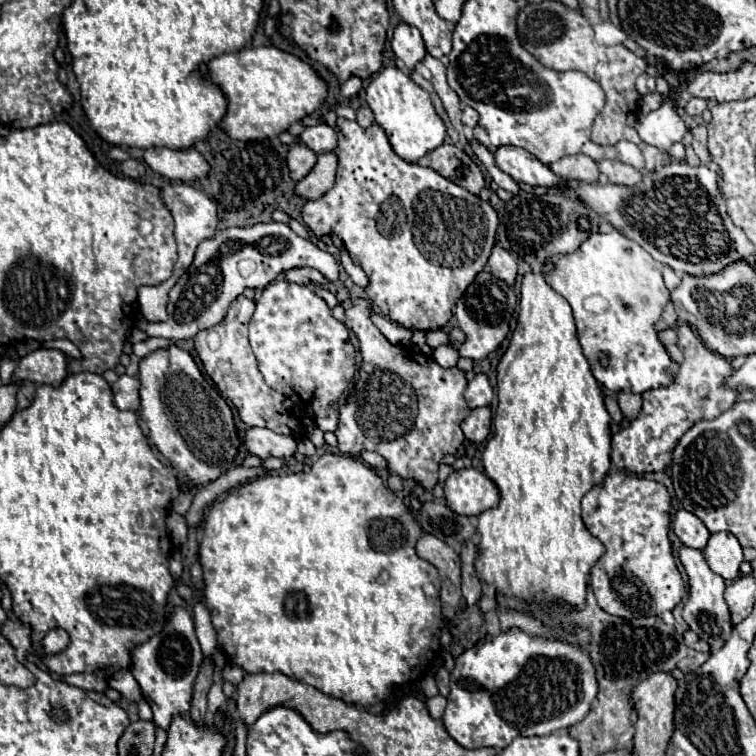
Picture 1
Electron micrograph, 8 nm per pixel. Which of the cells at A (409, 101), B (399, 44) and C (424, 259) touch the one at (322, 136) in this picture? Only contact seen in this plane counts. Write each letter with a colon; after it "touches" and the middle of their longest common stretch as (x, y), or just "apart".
A: apart
B: apart
C: touches (336, 143)

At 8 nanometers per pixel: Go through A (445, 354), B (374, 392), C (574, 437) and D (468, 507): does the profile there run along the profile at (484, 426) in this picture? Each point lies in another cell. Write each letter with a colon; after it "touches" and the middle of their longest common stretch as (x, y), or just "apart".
A: apart
B: touches (462, 429)
C: touches (492, 420)
D: apart

